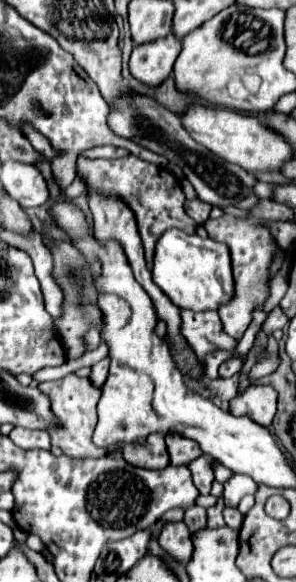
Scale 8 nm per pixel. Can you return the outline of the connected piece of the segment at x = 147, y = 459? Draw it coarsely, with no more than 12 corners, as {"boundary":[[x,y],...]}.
{"boundary":[[160,433],[144,445],[124,445],[122,455],[130,465],[164,469],[170,465]]}

